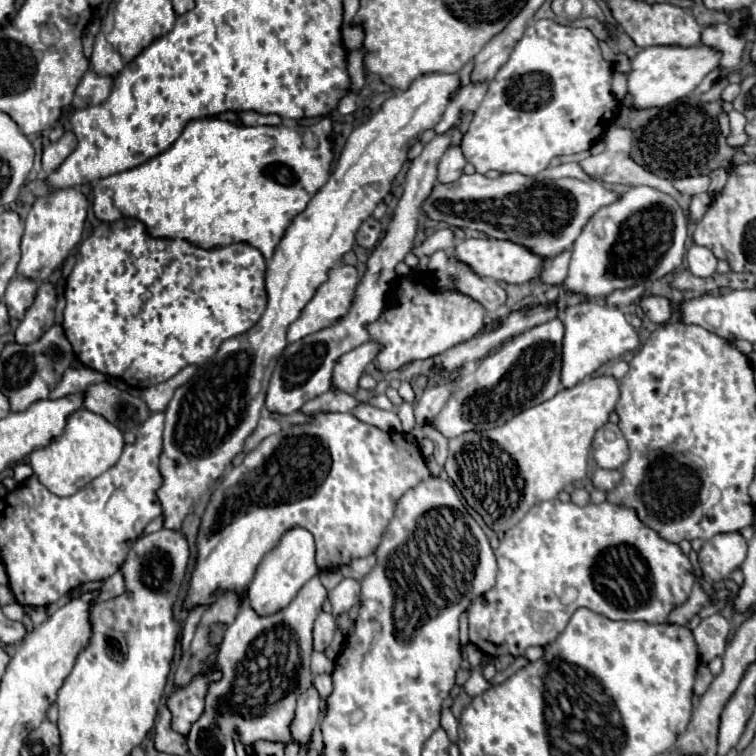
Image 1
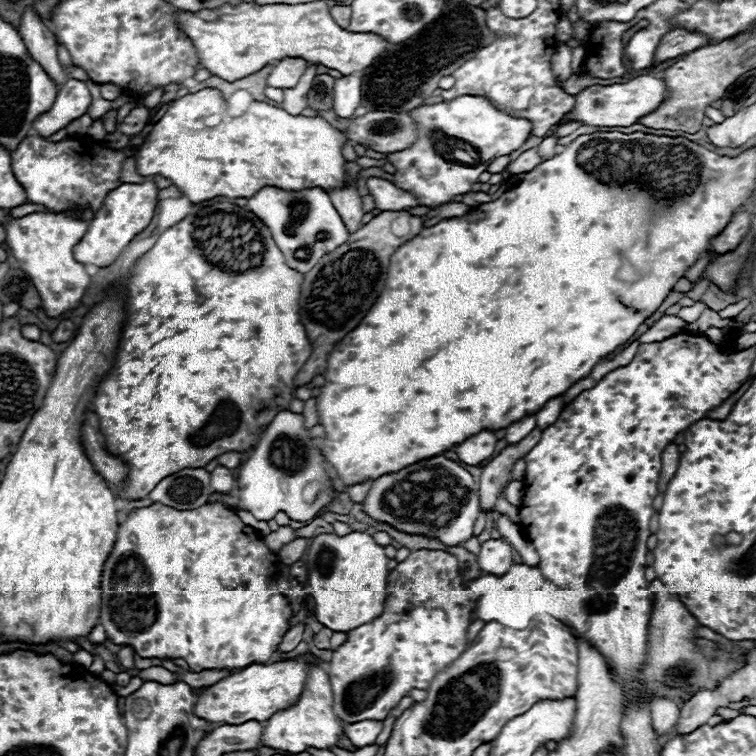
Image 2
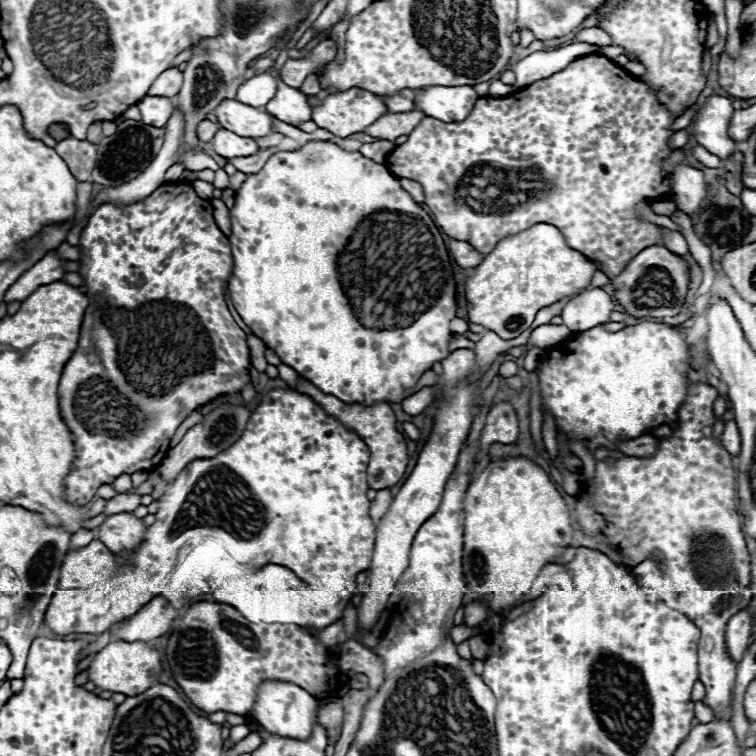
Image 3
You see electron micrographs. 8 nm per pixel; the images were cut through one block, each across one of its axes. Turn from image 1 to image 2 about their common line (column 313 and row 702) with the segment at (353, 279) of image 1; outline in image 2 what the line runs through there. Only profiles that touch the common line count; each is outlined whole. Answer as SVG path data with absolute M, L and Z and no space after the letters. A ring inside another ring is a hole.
M312 666L300 700L292 708L286 708L284 712L276 712L264 722L264 736L262 736L264 746L270 746L282 752L292 752L292 754L304 752L308 748L316 748L316 750L334 748L338 740L344 736L344 720L340 720L334 714L332 704L334 704L334 698L332 698L332 686L330 686L328 674L322 668Z

